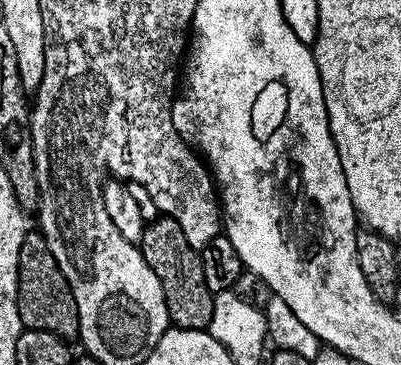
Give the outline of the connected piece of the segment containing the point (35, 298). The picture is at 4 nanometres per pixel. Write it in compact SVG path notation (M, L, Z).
M39 230L28 231L21 242L17 274L17 310L24 329L45 330L68 342L78 337L77 302L74 301L73 291L58 268L57 259L50 253L46 238Z

